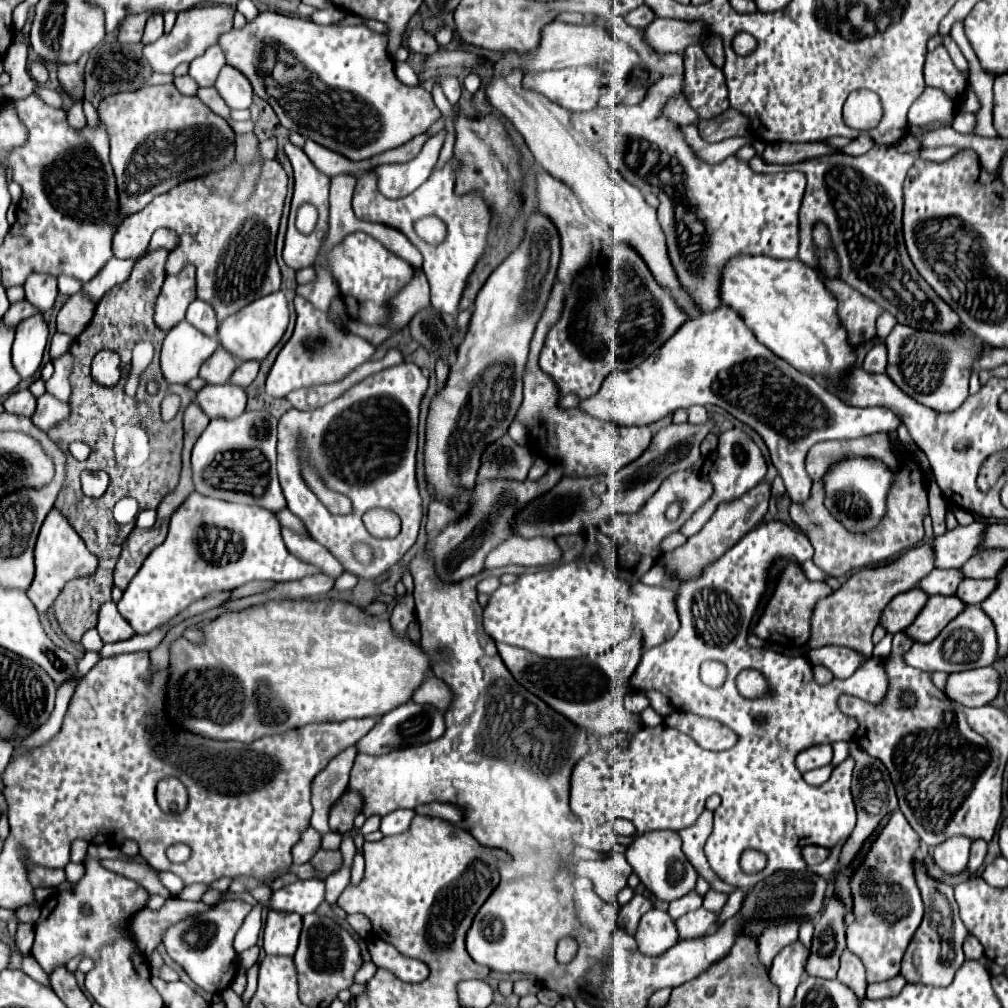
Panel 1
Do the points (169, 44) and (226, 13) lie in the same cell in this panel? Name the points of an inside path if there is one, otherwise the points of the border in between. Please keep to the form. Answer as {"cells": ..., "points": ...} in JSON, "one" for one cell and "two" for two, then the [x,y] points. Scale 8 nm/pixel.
{"cells":"one","points":[[182,31]]}

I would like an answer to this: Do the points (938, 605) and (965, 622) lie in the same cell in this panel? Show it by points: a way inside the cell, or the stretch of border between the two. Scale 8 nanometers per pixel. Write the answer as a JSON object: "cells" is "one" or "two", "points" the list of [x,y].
{"cells":"two","points":[[915,642],[929,643],[933,641],[942,632],[942,629],[950,621],[956,619],[967,606]]}

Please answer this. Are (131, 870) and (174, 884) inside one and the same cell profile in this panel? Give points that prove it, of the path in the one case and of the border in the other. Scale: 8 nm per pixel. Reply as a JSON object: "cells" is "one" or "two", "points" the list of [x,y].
{"cells":"two","points":[[157,872],[162,885],[174,897]]}

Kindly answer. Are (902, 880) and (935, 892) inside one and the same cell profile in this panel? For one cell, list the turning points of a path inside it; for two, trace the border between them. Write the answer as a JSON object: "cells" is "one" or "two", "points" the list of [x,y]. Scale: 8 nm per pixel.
{"cells":"two","points":[[901,965],[904,953],[912,937],[920,928],[920,923],[922,923],[924,916],[925,907],[915,876],[916,865]]}

